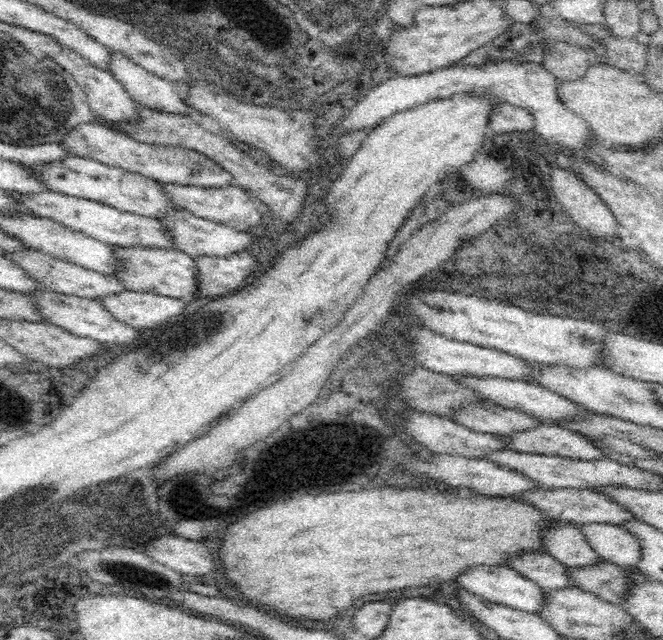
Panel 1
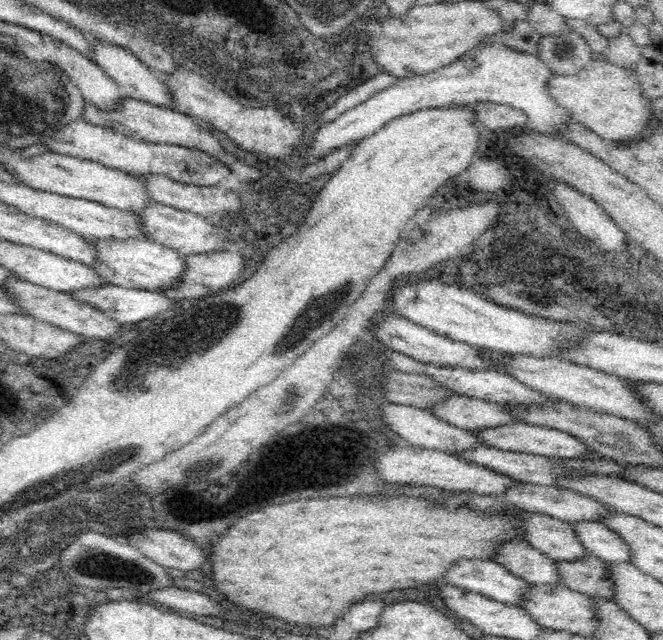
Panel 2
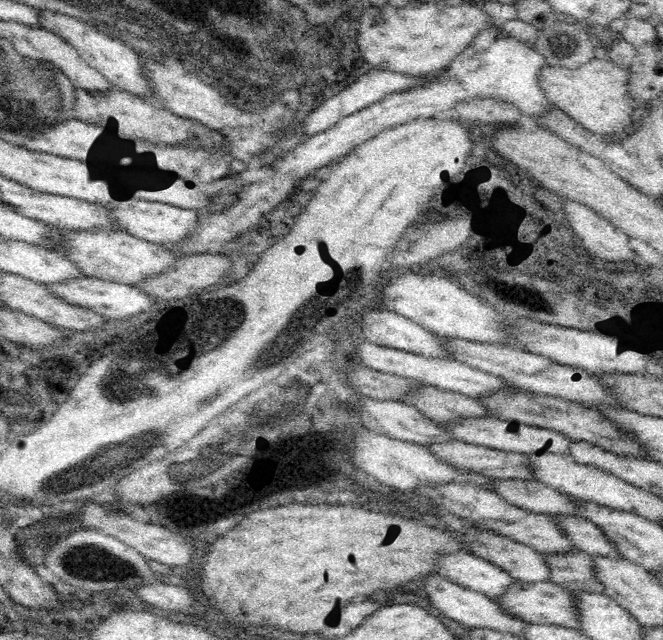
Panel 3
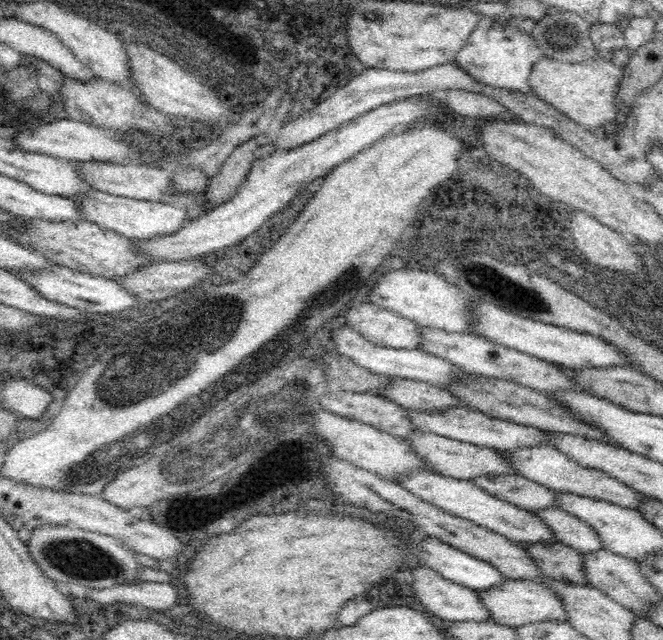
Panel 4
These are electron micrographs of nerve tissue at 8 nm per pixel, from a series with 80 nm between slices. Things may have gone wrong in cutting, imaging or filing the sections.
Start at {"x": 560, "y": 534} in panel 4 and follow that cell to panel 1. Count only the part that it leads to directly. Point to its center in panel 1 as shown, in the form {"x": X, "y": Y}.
{"x": 615, "y": 544}

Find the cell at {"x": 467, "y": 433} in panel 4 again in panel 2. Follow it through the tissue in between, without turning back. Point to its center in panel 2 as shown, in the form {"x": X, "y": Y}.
{"x": 541, "y": 440}

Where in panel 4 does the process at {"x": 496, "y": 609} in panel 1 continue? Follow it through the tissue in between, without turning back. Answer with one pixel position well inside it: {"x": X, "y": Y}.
{"x": 451, "y": 602}

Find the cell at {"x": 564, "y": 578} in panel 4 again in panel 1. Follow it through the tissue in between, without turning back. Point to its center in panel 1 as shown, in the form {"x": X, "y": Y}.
{"x": 612, "y": 583}

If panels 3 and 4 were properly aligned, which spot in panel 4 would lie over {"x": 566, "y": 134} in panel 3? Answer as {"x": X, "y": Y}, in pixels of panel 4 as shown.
{"x": 566, "y": 134}

